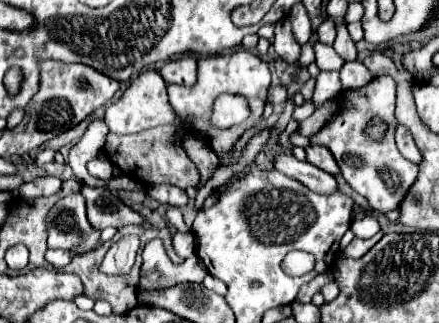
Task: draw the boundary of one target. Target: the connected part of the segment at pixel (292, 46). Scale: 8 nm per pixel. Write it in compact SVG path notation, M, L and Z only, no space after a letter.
M283 19L275 25L275 37L273 37L273 49L285 63L295 63L301 53L301 45L295 41L291 33L289 19Z

